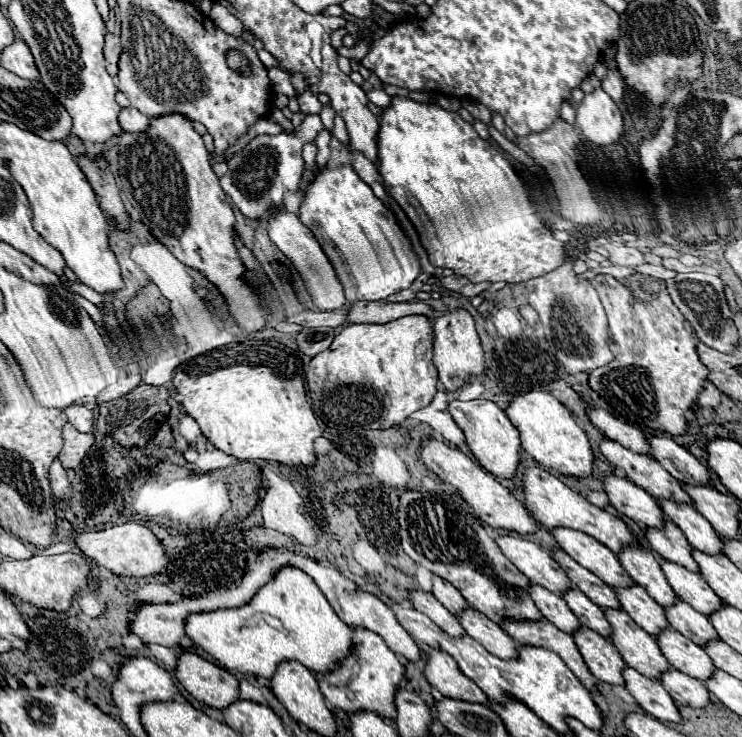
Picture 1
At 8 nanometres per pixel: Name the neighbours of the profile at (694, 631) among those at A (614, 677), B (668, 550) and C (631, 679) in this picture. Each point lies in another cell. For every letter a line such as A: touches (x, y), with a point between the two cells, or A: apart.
A: apart
B: apart
C: apart

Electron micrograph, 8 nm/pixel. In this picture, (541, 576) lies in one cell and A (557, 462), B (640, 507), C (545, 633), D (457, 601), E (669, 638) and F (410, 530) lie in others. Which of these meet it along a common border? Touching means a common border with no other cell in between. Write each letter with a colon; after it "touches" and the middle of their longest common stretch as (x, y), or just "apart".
A: apart
B: apart
C: apart
D: apart
E: apart
F: touches (512, 562)

